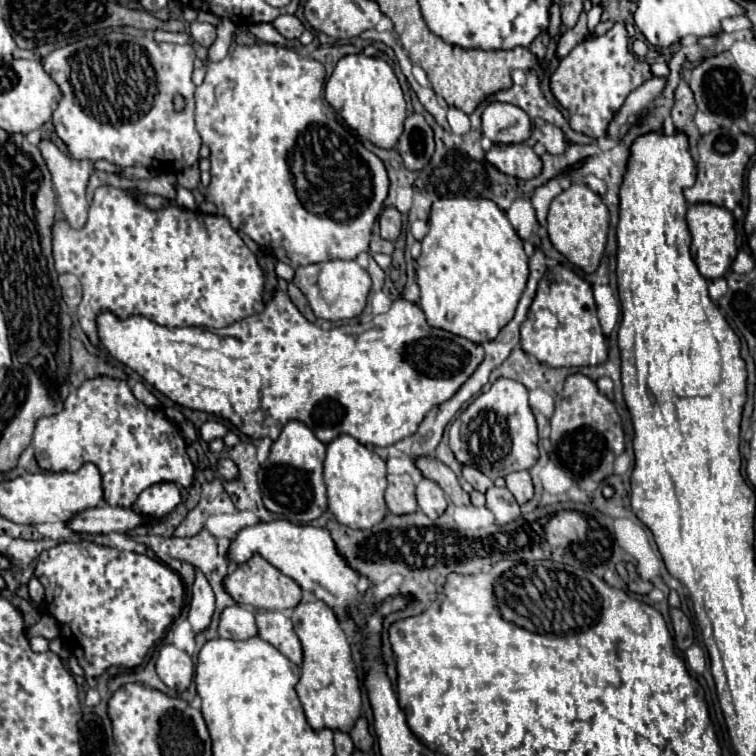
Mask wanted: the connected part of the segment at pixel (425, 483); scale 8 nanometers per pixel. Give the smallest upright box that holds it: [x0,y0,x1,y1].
[416,478,448,518]

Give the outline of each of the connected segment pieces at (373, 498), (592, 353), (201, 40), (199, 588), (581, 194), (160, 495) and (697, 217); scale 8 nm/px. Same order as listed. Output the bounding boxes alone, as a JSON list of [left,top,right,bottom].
[[324,434,388,528],[520,264,608,368],[190,22,216,48],[188,570,214,632],[548,184,610,274],[134,482,182,518],[688,204,738,280]]

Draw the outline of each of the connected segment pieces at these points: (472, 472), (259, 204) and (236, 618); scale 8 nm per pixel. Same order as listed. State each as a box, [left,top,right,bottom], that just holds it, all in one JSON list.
[[462,466,494,492],[196,42,388,270],[218,604,256,640]]

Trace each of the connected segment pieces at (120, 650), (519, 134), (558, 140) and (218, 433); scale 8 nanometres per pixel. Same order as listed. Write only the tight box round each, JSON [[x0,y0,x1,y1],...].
[[34,542,184,676],[482,102,530,144],[532,122,566,154],[200,420,228,442]]

